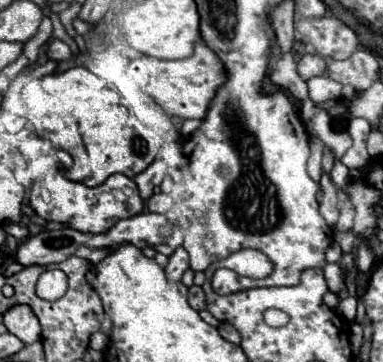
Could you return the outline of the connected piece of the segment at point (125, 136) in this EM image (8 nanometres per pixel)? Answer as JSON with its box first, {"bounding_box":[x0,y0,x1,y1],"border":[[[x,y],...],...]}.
{"bounding_box":[22,67,162,187],"border":[[[84,67],[30,79],[22,87],[22,101],[26,107],[26,119],[32,123],[36,135],[48,139],[54,149],[72,155],[74,163],[70,169],[58,167],[70,181],[98,187],[114,173],[134,179],[154,161],[160,149],[162,135],[146,129],[116,99],[116,93],[108,89],[106,81]]]}

